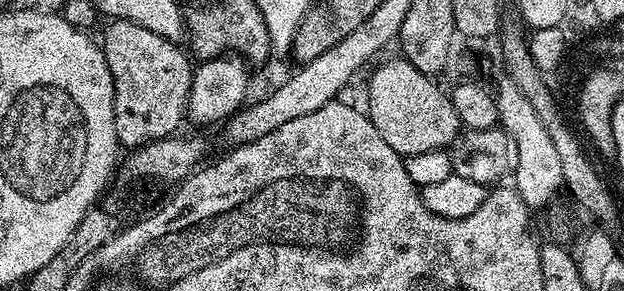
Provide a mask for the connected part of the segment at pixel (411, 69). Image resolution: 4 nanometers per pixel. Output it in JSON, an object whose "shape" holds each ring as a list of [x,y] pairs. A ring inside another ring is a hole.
{"shape":[[[401,57],[390,59],[382,63],[370,75],[370,84],[366,87],[365,110],[370,116],[372,125],[376,125],[376,133],[384,137],[384,142],[400,156],[415,155],[416,153],[428,153],[449,148],[463,130],[460,117],[456,117],[456,109],[452,109],[452,101],[445,90],[437,87],[431,76],[420,73],[416,65],[412,65]]]}

